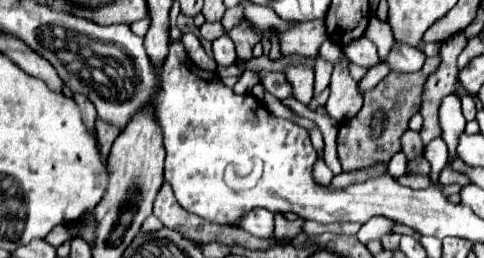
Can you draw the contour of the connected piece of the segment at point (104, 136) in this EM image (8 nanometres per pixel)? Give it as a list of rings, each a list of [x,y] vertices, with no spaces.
[[[99,118],[96,120],[96,129],[97,138],[101,144],[101,156],[103,157],[104,163],[107,164],[111,144],[113,144],[113,140],[117,138],[117,134],[119,134],[121,130],[119,130],[119,128],[115,128],[115,126],[109,126],[109,124],[103,122]]]

